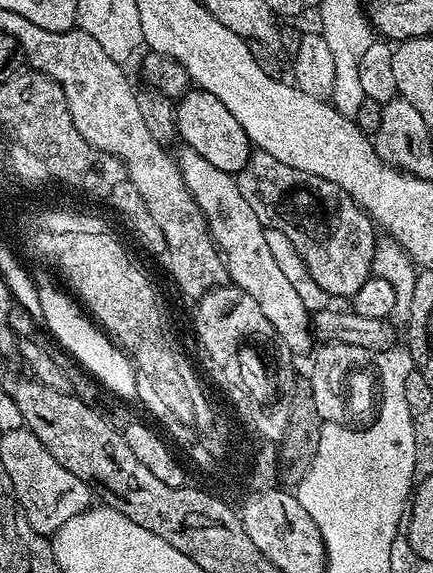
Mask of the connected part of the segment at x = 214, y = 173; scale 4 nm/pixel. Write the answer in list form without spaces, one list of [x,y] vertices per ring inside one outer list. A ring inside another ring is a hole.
[[[183,145],[181,149],[176,154],[178,170],[200,212],[206,217],[206,227],[224,259],[229,281],[248,292],[248,296],[252,296],[252,300],[260,304],[260,312],[268,316],[268,324],[276,328],[280,340],[290,349],[291,355],[309,355],[315,349],[316,338],[312,333],[311,311],[306,311],[306,302],[302,299],[303,291],[295,288],[288,276],[284,276],[278,263],[278,255],[274,253],[268,237],[267,227],[262,225],[256,212],[252,212],[248,200],[240,196],[237,177],[208,164],[208,160],[204,160],[204,156],[200,156],[200,152],[196,152],[191,146]]]

